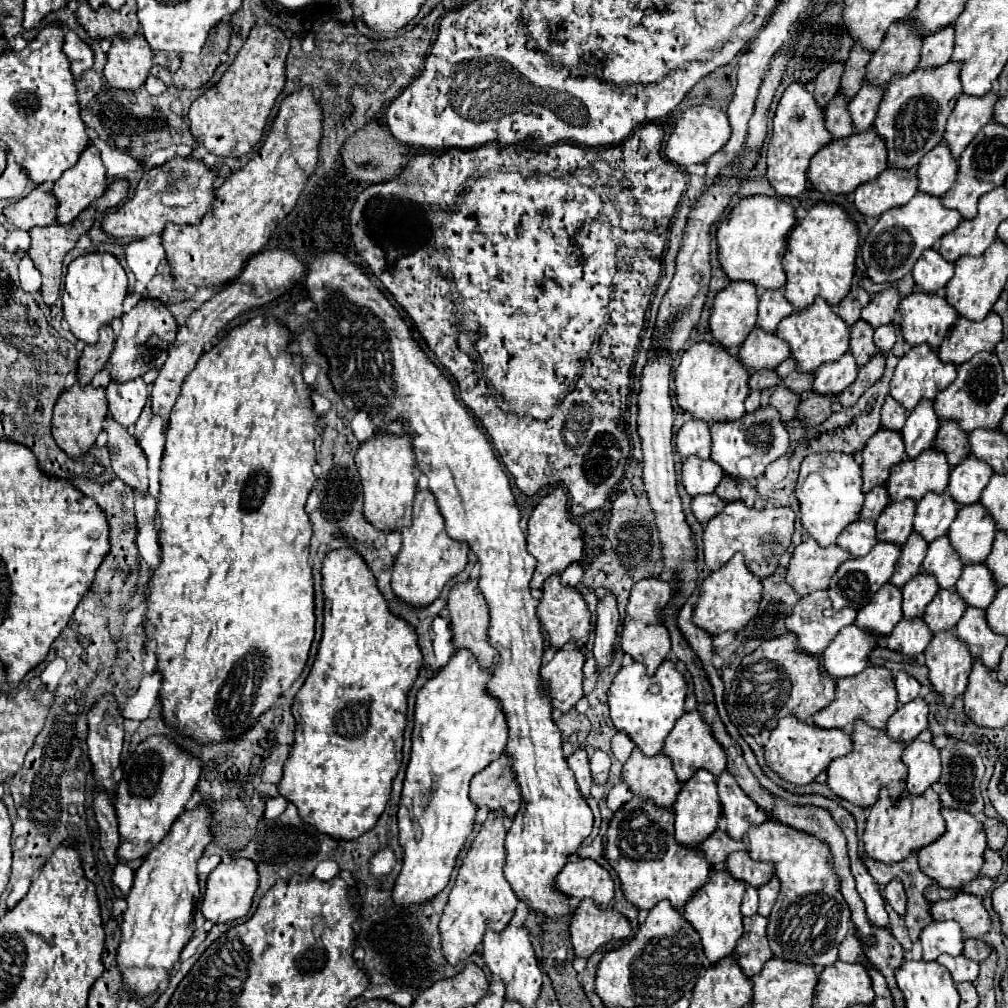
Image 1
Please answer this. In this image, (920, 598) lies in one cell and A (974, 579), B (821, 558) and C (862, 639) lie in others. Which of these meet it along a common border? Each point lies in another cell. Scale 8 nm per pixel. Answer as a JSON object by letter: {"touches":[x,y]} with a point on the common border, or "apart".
{"A":"apart","B":"apart","C":"apart"}

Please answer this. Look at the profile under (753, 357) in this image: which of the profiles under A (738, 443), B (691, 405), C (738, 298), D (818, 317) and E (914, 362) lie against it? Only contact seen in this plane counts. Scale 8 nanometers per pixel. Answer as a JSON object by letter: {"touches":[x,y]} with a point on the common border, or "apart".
{"A":"apart","B":{"touches":[744,363]},"C":{"touches":[746,335]},"D":{"touches":[785,340]},"E":"apart"}

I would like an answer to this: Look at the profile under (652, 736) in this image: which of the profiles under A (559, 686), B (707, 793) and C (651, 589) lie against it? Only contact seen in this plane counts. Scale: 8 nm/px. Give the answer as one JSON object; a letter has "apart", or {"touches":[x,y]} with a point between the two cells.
{"A":"apart","B":"apart","C":{"touches":[646,669]}}

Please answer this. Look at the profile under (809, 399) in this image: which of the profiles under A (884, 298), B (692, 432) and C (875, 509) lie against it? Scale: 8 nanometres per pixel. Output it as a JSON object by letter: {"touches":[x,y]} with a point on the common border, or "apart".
{"A":"apart","B":"apart","C":"apart"}

